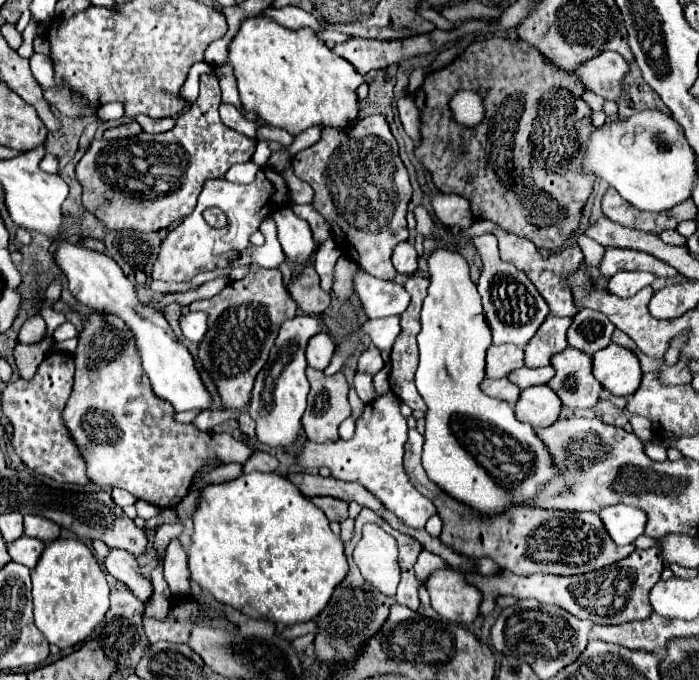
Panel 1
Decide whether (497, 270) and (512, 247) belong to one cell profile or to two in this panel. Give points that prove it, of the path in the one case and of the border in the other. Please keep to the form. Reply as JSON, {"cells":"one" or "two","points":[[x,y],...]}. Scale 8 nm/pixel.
{"cells":"two","points":[[470,241],[475,236],[493,234],[495,238],[498,238],[500,259],[506,263],[511,263],[516,269],[523,271],[534,284],[534,287]]}

